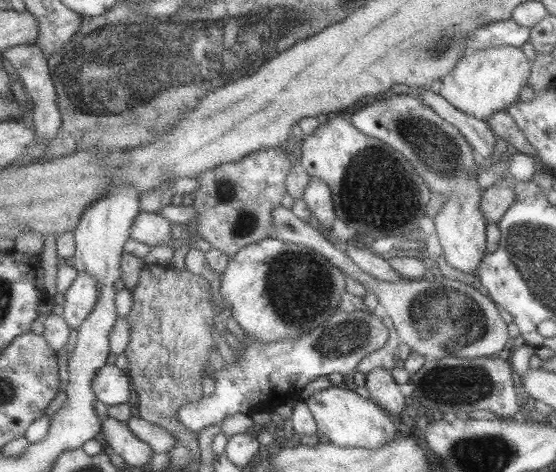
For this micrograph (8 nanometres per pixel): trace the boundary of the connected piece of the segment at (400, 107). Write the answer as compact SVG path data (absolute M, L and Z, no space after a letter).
M412 92L373 101L355 111L347 120L363 135L378 139L398 151L421 175L429 193L444 198L441 209L433 217L442 250L438 261L463 271L467 279L475 280L479 264L487 255L487 221L479 212L479 199L483 192L476 183L479 171L475 170L475 157L467 140Z

